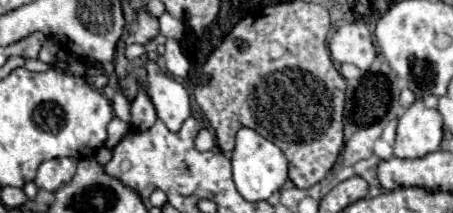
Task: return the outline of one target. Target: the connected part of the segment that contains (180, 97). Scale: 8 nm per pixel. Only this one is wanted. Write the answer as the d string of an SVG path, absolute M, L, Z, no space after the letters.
M152 59L146 61L148 85L146 93L154 103L158 119L170 129L178 131L182 123L190 117L190 99L188 91L168 73L160 69L160 65Z

